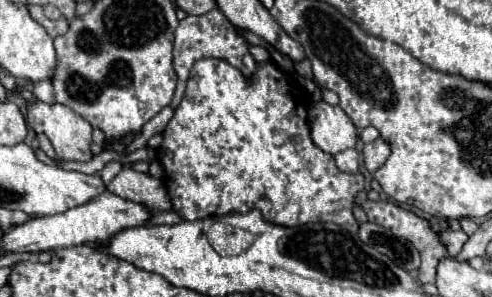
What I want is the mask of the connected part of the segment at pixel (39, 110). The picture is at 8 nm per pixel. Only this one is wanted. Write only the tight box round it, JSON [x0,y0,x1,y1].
[27,103,93,161]

